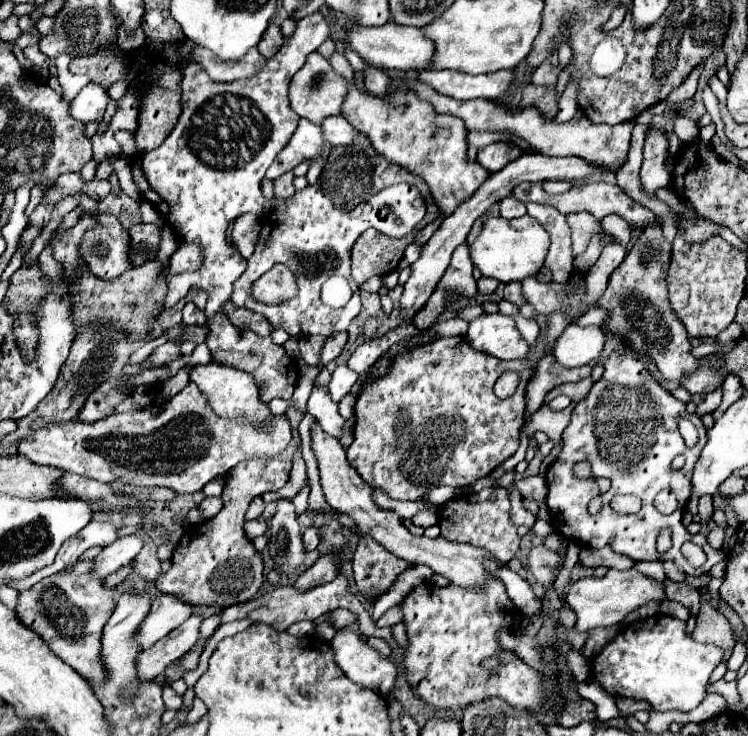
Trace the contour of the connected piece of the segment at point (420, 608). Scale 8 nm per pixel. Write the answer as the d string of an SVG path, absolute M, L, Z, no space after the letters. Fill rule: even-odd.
M500 580L488 582L482 590L454 584L444 588L420 584L404 598L402 610L410 642L402 664L408 672L408 682L428 704L458 710L484 698L502 698L514 708L540 710L544 708L544 702L548 702L546 708L550 708L552 698L540 688L538 672L526 666L516 654L502 650L496 640L496 630L510 626L512 614L516 612ZM494 654L502 658L502 666L498 672L490 674L480 668L480 662Z

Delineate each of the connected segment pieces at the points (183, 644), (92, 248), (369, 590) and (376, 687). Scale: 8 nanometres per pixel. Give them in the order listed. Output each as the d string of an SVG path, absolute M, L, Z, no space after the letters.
M194 614L182 626L178 626L168 636L164 636L158 644L154 644L148 650L142 650L142 654L138 654L136 658L138 678L142 682L152 682L160 674L164 674L170 662L182 658L182 654L192 650L192 646L198 642L200 624L202 624L202 616Z
M100 214L98 228L90 230L82 240L80 254L88 266L88 272L102 280L114 280L130 270L128 240L128 230L120 226L116 216Z
M358 534L358 544L352 556L354 582L360 594L370 604L374 604L382 594L386 594L396 582L396 578L410 566L410 562L390 554L368 534Z
M348 628L338 630L330 646L334 650L336 664L352 682L370 688L382 696L392 692L398 668L390 658L384 658L378 650L370 648L358 634Z

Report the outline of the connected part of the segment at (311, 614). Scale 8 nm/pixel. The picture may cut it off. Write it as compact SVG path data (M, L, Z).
M338 574L332 582L328 584L322 584L322 586L316 586L316 588L310 588L306 592L300 592L300 590L294 590L294 586L276 586L272 592L256 598L256 600L250 600L250 602L244 602L244 604L234 604L234 606L228 606L222 610L222 622L232 622L232 620L240 620L240 618L250 618L252 622L264 622L268 626L272 626L274 630L286 630L290 624L294 622L300 622L300 620L316 620L318 616L326 614L326 612L332 612L336 608L348 608L352 610L359 619L359 629L366 638L376 637L382 638L388 642L390 650L394 650L398 644L392 636L392 628L378 628L371 617L365 610L364 606L360 604L360 600L350 592L350 584L346 580L344 574Z

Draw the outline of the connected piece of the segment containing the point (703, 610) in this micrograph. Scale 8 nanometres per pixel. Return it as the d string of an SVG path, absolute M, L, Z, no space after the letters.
M708 600L700 602L700 612L696 614L696 627L692 632L694 640L700 643L712 643L726 648L726 658L724 662L730 658L732 654L732 634L730 634L730 624L728 620L710 606Z

